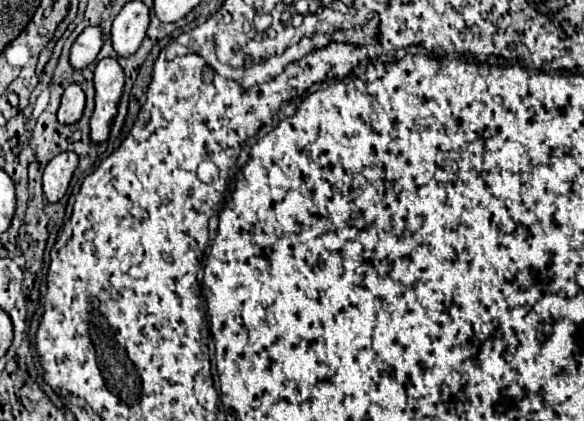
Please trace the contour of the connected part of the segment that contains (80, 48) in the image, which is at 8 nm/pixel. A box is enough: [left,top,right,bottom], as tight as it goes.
[71,26,105,70]

